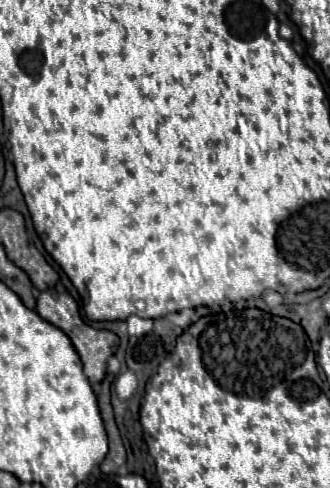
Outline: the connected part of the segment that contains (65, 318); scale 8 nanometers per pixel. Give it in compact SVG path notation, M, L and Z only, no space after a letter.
M43 291L39 297L37 297L37 309L35 309L45 321L49 321L51 325L59 327L61 331L67 333L67 337L71 339L75 351L79 353L81 357L81 363L83 363L83 373L87 375L89 383L99 383L103 377L105 377L105 369L107 369L107 359L113 355L119 339L115 333L111 331L99 331L99 329L93 329L91 325L87 325L79 313L79 307L77 307L77 301L69 295L69 293L61 293L61 295L53 295L51 291Z

